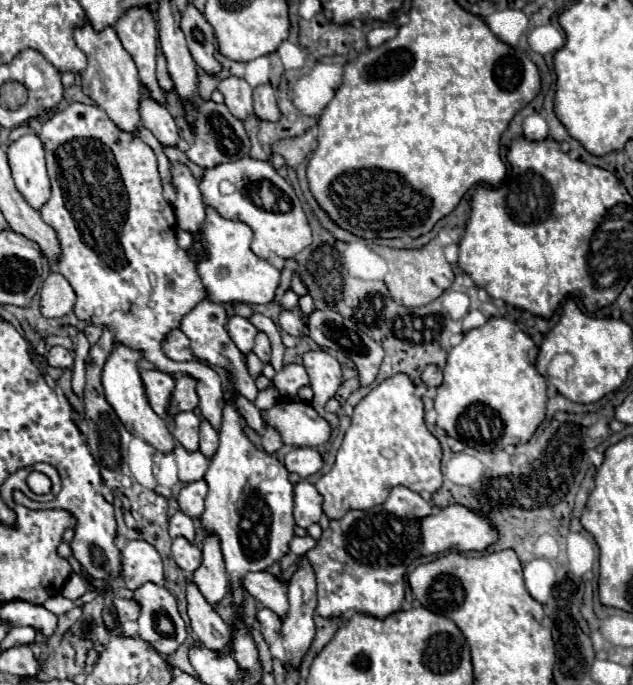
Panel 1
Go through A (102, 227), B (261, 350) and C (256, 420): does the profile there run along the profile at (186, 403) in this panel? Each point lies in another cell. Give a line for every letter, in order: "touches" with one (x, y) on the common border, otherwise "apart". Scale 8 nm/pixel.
A: touches (195, 387)
B: apart
C: apart

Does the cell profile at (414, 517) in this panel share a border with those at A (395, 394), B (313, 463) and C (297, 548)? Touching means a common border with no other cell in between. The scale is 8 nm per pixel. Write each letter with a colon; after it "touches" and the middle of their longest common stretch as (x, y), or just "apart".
A: touches (378, 504)
B: apart
C: touches (311, 549)

